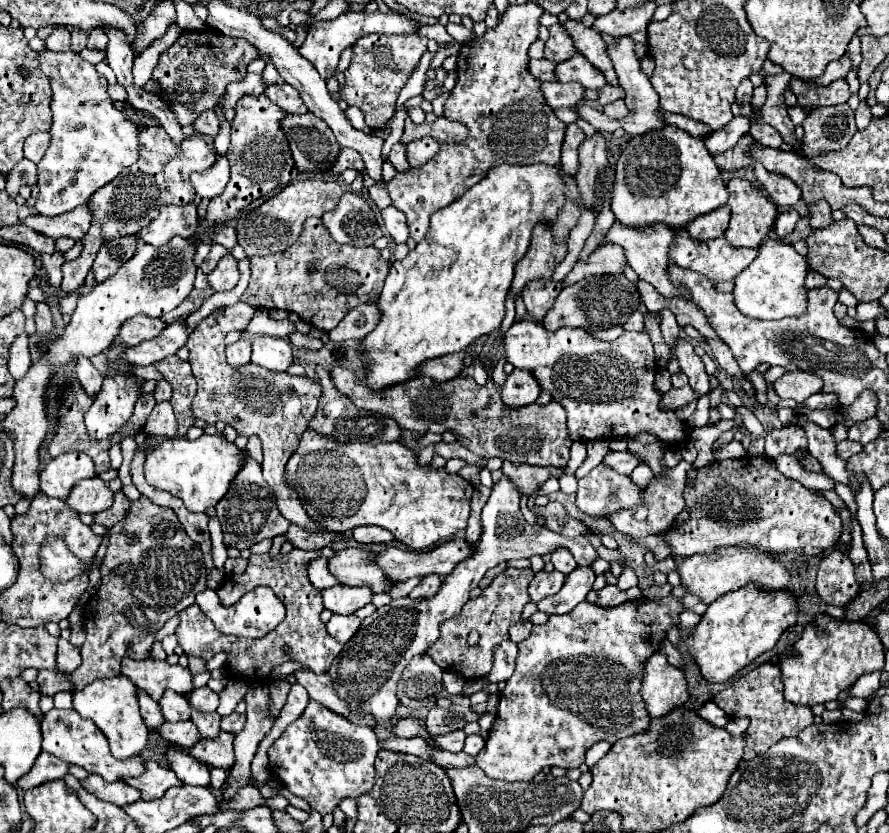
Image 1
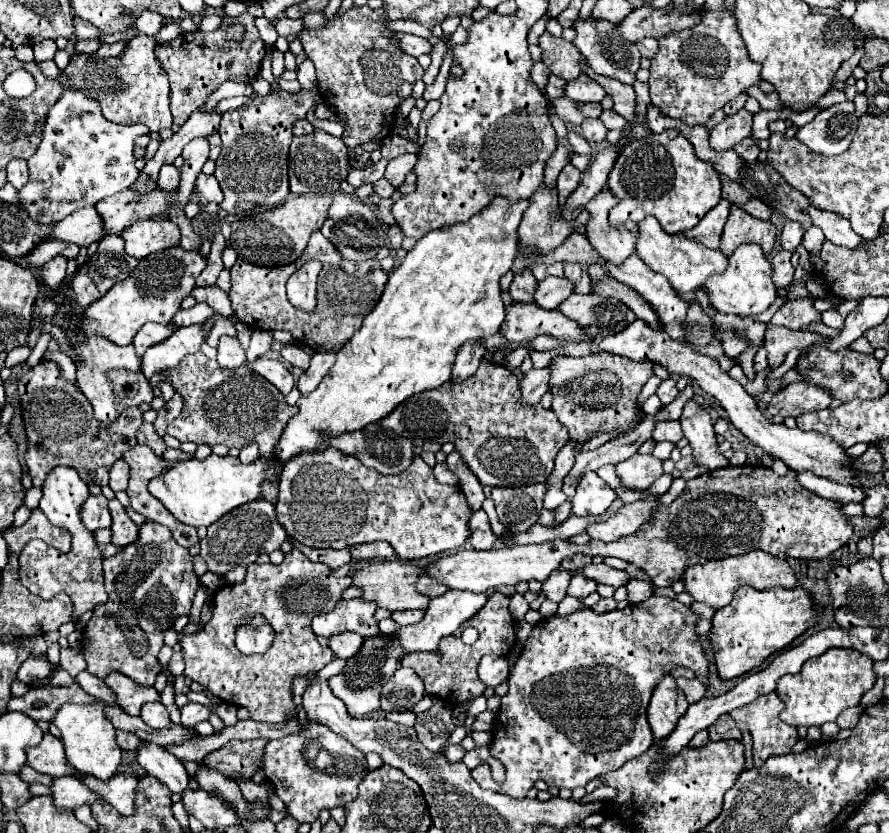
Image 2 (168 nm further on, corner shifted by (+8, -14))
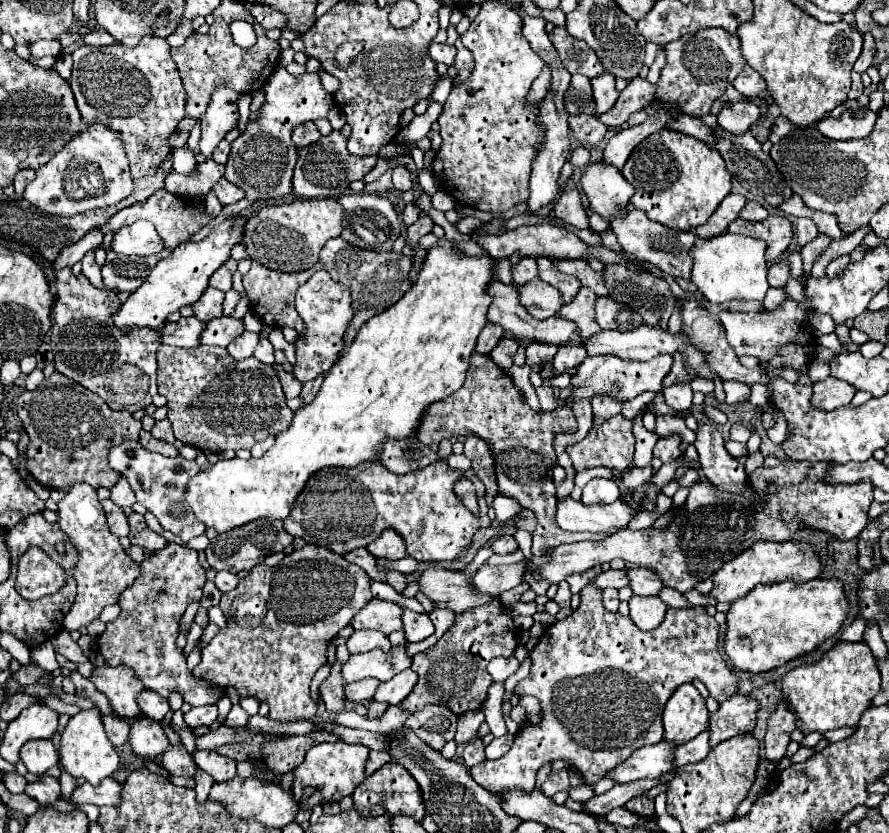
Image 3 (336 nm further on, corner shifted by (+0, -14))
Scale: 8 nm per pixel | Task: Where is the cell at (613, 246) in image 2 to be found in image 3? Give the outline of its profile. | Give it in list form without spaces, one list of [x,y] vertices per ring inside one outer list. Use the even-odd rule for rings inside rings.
[[[602,162],[588,164],[580,184],[590,200],[590,210],[602,216],[608,224],[612,218],[626,214],[634,186],[624,180],[624,176],[614,166],[604,166]]]

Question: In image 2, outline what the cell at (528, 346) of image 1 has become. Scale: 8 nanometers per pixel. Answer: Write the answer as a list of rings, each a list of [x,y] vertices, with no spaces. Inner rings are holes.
[[[590,354],[584,358],[564,358],[558,356],[548,366],[552,370],[550,392],[554,394],[552,412],[570,430],[570,438],[584,442],[594,430],[608,432],[616,426],[628,432],[636,426],[638,410],[636,396],[648,382],[652,372],[652,362],[648,360],[628,360],[614,354]]]

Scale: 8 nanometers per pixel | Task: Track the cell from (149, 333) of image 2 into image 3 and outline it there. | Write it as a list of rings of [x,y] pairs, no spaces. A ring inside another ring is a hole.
[[[196,316],[180,318],[178,322],[168,322],[160,330],[160,344],[178,346],[178,348],[194,348],[198,346],[198,336],[202,328],[204,328],[204,322],[200,322]]]

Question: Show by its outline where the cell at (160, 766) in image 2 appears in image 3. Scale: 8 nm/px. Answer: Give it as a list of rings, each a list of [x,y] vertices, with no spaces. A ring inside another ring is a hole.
[[[148,718],[148,722],[132,722],[130,746],[144,760],[156,762],[156,758],[160,758],[168,750],[170,742],[168,742],[162,726],[156,720]]]

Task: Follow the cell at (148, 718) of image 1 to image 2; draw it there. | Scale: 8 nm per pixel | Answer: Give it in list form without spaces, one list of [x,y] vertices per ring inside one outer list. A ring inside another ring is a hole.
[[[82,670],[82,672],[78,674],[78,684],[80,684],[82,690],[88,692],[90,696],[94,696],[94,698],[98,698],[98,700],[104,700],[104,702],[110,702],[110,704],[116,704],[116,696],[112,694],[112,690],[108,690],[108,686],[106,686],[100,678],[96,678],[94,674]]]

